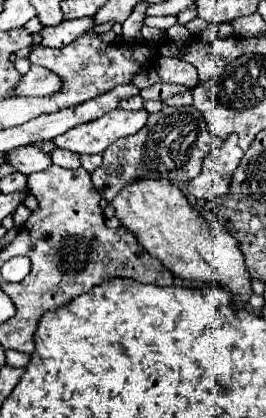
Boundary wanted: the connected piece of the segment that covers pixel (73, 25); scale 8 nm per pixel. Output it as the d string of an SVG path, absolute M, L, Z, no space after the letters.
M77 18L77 20L67 20L61 22L61 26L53 28L43 28L43 46L49 48L65 48L73 40L77 40L81 34L93 30L93 18Z

